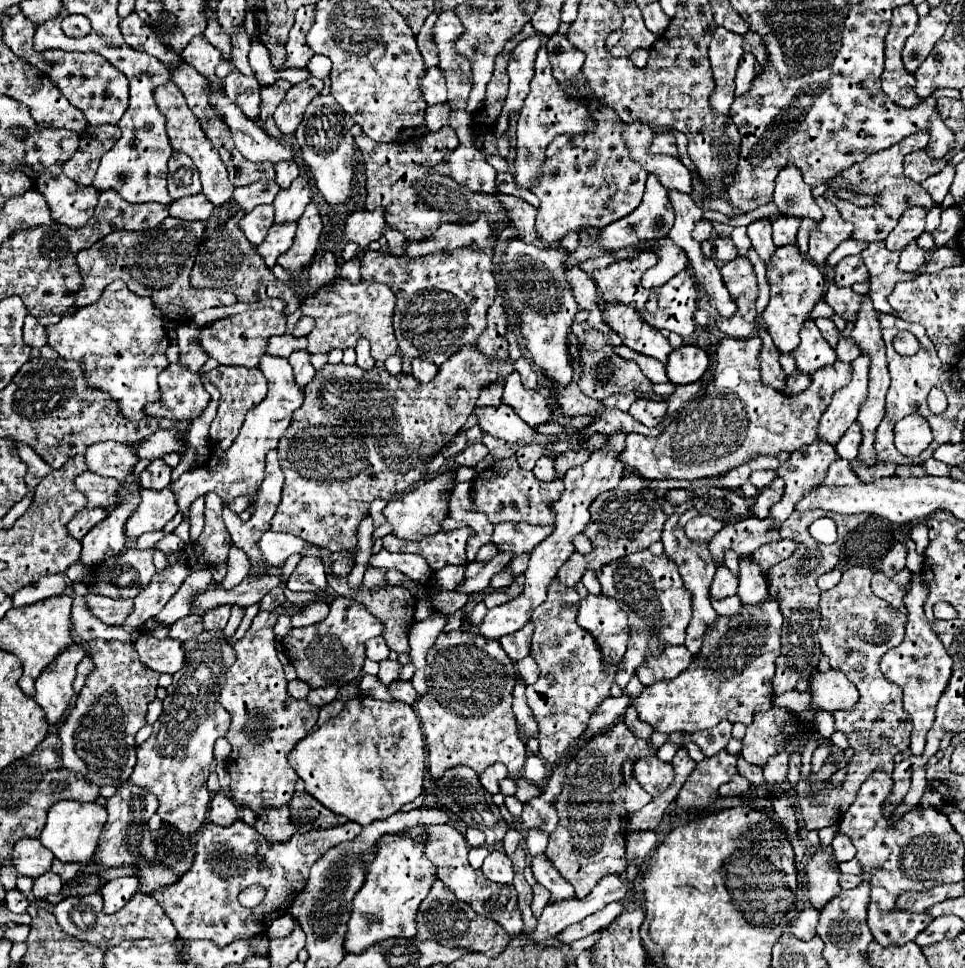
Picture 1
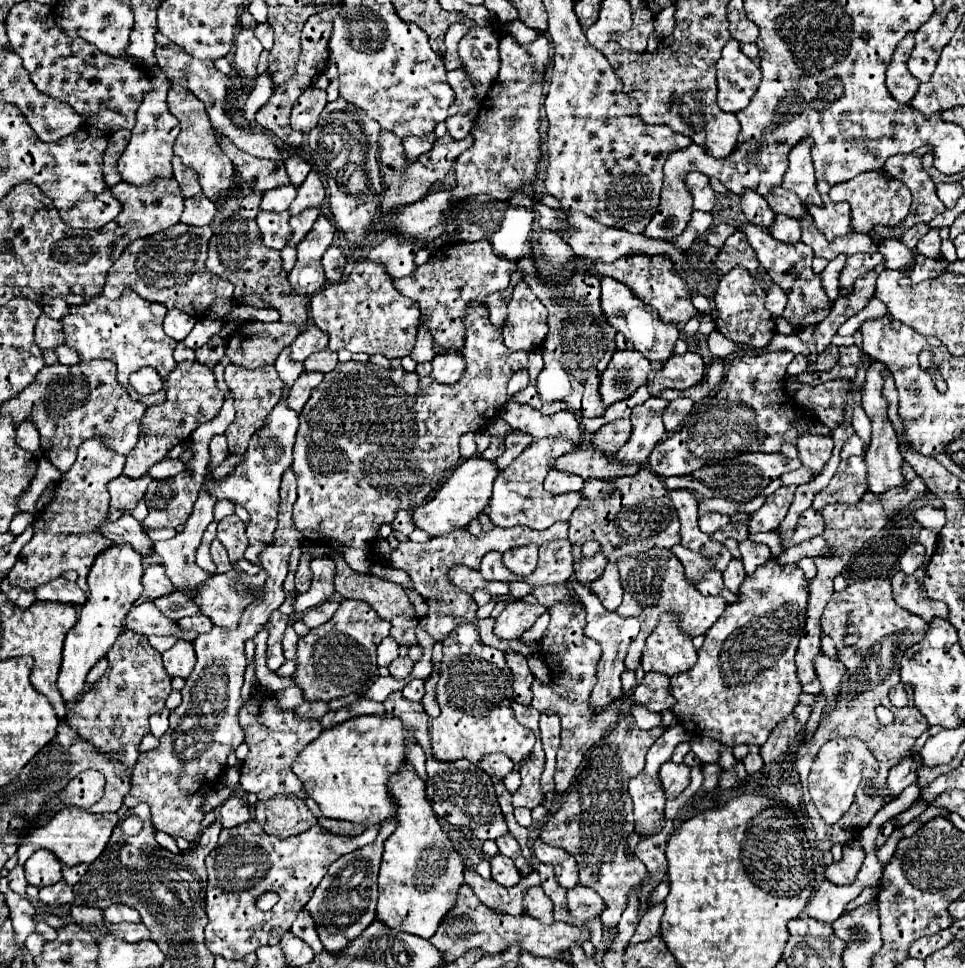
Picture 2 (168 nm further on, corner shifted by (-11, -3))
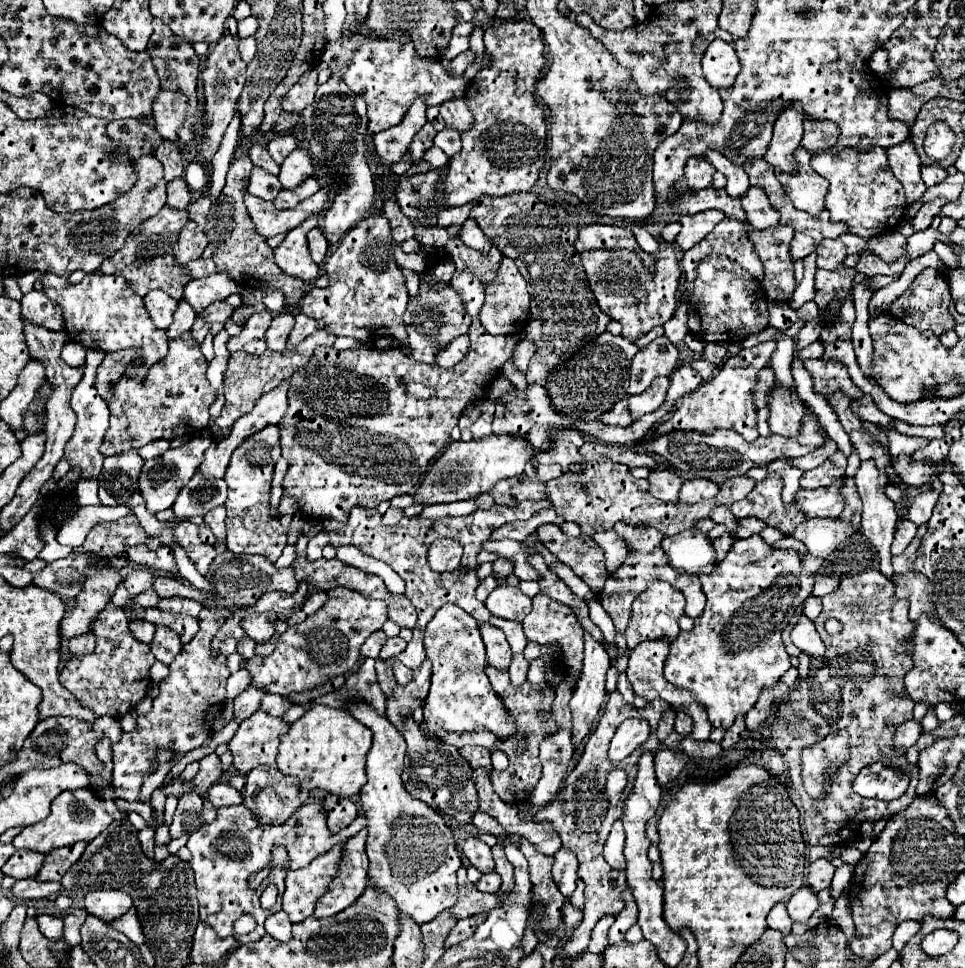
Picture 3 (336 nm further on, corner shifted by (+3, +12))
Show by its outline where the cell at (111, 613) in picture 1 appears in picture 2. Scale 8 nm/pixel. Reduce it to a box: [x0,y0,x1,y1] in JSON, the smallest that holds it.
[127,602,197,642]

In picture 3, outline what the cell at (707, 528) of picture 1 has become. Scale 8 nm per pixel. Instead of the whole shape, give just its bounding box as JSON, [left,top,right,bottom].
[681,479,719,505]

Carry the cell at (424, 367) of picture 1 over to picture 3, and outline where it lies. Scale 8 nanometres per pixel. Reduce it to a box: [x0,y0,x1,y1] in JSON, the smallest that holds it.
[435,335,469,369]

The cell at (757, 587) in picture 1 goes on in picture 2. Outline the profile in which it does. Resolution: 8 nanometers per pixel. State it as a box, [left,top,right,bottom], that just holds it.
[739,538,771,574]

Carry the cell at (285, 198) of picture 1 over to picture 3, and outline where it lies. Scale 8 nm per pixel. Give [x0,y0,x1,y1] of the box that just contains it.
[279,149,313,189]

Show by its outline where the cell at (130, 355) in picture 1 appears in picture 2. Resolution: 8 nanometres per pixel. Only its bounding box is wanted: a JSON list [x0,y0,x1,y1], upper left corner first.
[61,288,177,406]

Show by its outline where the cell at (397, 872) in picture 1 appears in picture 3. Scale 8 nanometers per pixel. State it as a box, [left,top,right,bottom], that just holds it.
[347,703,461,925]

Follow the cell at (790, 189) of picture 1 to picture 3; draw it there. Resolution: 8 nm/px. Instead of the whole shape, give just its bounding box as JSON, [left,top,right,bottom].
[765,105,803,173]

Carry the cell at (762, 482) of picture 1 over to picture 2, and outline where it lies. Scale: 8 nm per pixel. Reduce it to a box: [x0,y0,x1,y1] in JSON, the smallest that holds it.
[781,468,815,486]

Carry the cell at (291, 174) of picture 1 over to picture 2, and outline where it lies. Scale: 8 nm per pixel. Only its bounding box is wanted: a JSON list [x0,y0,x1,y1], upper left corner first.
[285,156,311,186]

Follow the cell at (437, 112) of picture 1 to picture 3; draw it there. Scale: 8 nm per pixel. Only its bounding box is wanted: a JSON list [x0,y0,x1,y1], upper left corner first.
[435,127,461,157]

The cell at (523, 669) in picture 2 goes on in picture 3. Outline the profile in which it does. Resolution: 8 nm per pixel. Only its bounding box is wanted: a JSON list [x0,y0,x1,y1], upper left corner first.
[479,625,511,671]

